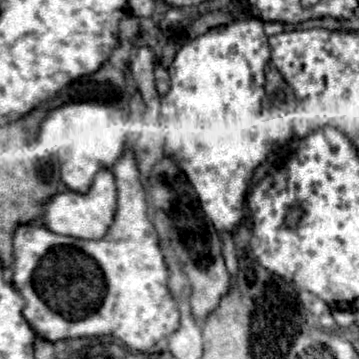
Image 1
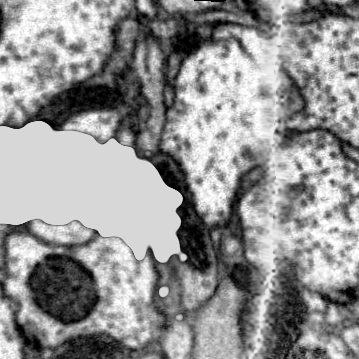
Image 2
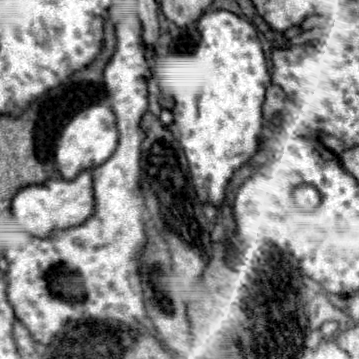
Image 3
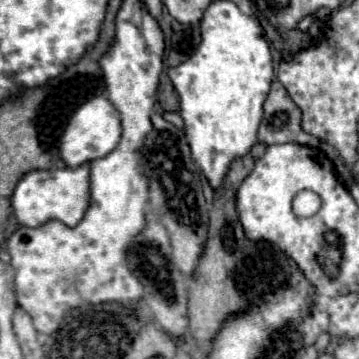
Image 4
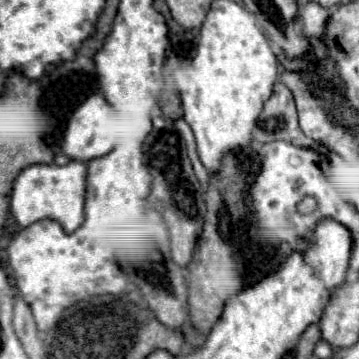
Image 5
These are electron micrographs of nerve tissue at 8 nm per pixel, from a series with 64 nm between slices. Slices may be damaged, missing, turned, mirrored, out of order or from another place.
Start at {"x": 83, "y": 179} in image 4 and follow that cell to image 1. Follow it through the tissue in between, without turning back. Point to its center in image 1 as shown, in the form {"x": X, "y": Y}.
{"x": 88, "y": 216}

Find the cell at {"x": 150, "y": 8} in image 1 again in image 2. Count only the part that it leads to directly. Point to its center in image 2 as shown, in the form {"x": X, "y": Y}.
{"x": 144, "y": 6}

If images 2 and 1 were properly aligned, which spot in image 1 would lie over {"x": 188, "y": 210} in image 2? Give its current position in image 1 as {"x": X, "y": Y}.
{"x": 197, "y": 203}

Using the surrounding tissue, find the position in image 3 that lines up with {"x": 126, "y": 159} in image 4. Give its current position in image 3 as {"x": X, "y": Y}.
{"x": 124, "y": 165}

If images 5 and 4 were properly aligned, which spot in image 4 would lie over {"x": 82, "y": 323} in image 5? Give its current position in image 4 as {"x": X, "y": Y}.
{"x": 82, "y": 323}

